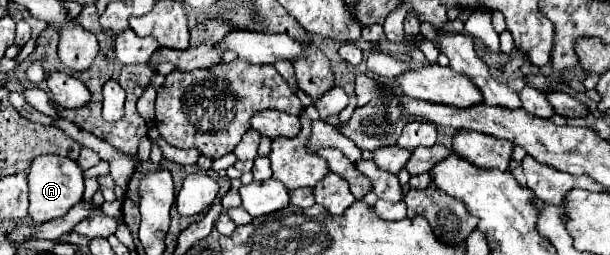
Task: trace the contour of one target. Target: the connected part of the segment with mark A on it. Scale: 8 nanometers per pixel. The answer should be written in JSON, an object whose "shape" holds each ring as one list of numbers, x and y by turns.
{"shape":[[46,154,34,158,28,170,28,186,30,186,30,218,36,224,44,224,54,218,62,218,72,206,76,206,82,200,84,174,74,160]]}

